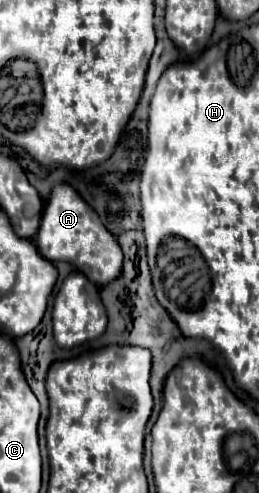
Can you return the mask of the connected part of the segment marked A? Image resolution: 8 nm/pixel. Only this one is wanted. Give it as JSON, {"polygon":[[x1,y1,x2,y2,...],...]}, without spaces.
{"polygon":[[68,184,54,186,52,196,44,208,36,246,42,258,76,266,76,270,86,274,86,278,90,278,90,282,94,282,96,286,106,286,114,282,122,272,122,250,116,238,106,230,98,214]]}

